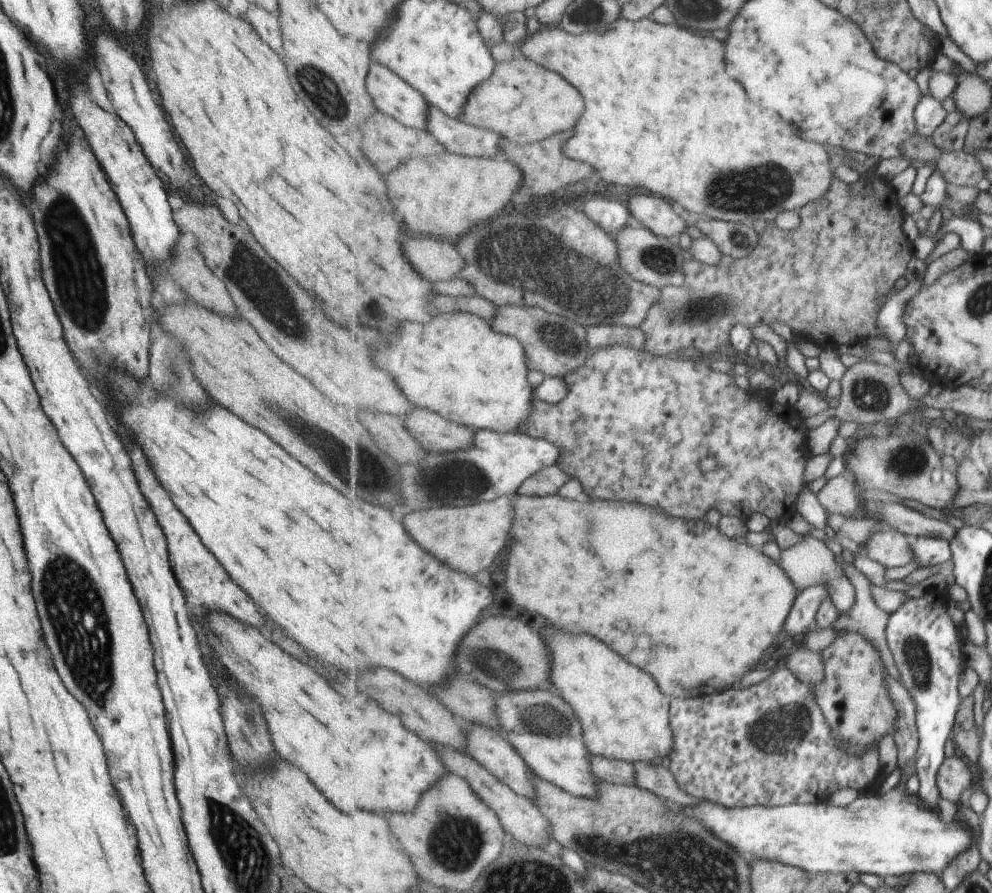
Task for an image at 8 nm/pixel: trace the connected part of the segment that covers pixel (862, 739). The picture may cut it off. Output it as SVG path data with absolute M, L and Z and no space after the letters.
M843 631L837 633L834 642L821 652L825 660L825 682L815 687L817 702L845 752L859 756L865 748L877 744L887 734L895 738L899 710L889 696L889 686L885 680L887 672L881 654L869 638L859 632Z

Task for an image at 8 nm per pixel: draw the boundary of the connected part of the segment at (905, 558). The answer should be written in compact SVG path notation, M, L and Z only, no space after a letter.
M885 525L880 527L877 534L873 534L873 538L865 542L862 548L866 550L866 556L878 565L897 568L907 566L911 560L915 560L911 541L907 534Z

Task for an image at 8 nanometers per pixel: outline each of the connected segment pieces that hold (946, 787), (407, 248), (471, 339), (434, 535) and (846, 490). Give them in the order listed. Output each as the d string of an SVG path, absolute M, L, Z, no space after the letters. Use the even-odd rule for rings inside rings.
M955 756L946 758L937 776L940 796L953 804L963 804L963 800L967 801L969 796L971 780L973 780L973 774L969 770L966 759Z
M403 238L403 252L413 264L413 268L429 282L450 281L459 278L466 266L466 259L455 248L437 238Z
M439 314L431 322L403 322L387 348L373 354L379 366L393 374L415 406L473 430L517 431L533 414L535 388L529 384L529 358L523 344L469 314Z
M508 495L492 502L481 502L465 508L445 506L445 508L433 508L433 510L421 510L405 516L403 522L409 534L421 546L425 546L429 554L433 554L437 560L445 562L453 570L475 576L487 570L495 562L499 548L503 550L509 540L509 526L516 516L512 502L514 496ZM499 532L501 532L501 538L499 538Z
M845 470L835 478L828 480L817 493L817 500L827 514L857 515L860 513L861 502L857 498L859 486L851 470Z

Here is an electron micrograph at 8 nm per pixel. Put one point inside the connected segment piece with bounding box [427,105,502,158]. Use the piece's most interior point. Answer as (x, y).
(464, 139)

